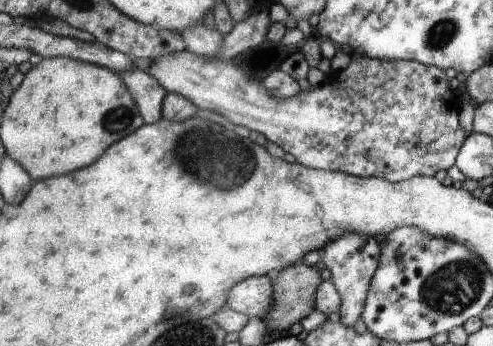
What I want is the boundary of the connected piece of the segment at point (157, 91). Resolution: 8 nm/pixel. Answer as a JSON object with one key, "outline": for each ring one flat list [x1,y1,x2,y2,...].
{"outline":[[137,68,121,73,123,83,138,104,139,111,146,123,162,120,163,102,167,90,153,77]]}

